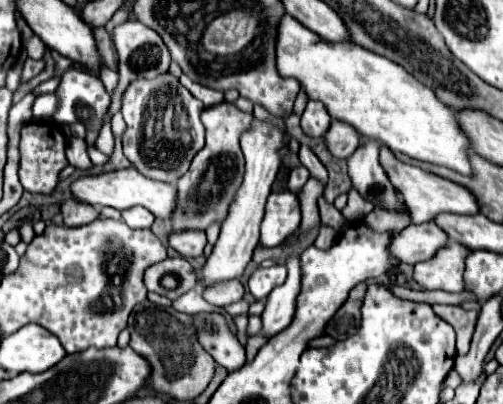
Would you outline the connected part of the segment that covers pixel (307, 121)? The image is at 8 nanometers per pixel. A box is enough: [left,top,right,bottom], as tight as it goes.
[302,101,332,137]

